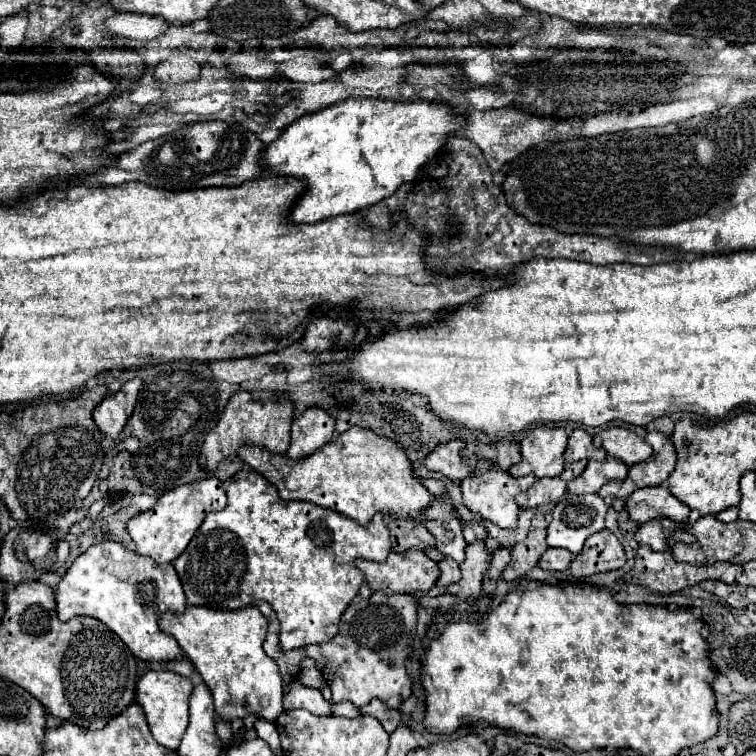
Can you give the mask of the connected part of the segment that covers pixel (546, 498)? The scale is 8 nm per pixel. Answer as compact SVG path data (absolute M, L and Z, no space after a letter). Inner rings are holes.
M541 478L541 480L535 480L535 484L517 494L517 504L519 508L533 508L533 506L539 506L539 504L547 504L547 502L555 502L557 498L551 498L551 478Z

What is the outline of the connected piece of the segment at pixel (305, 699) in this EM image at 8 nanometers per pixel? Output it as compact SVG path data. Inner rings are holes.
M293 680L289 684L289 690L283 696L283 708L293 710L293 708L305 708L317 716L321 714L331 714L331 704L325 702L323 694L317 688L307 688L299 680Z

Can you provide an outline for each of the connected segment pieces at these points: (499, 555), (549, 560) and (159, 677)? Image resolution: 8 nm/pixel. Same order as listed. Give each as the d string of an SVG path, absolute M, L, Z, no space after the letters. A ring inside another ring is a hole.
M497 548L497 550L493 550L493 558L491 558L491 564L489 564L487 576L489 576L491 580L497 580L497 578L501 576L503 568L505 568L509 562L511 562L511 554L509 554L507 548Z
M547 548L545 554L539 560L539 566L543 570L559 570L559 572L563 572L563 570L569 568L573 558L575 556L565 548Z
M149 670L137 682L137 704L141 704L145 710L151 734L161 746L165 746L169 750L179 748L181 738L187 730L189 696L193 692L193 686L195 684L191 678L185 678L185 676L171 672L171 670Z

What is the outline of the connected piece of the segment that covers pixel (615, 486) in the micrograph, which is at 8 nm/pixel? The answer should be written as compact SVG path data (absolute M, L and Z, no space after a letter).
M649 432L645 436L645 442L653 446L653 456L641 464L635 464L629 468L629 476L621 482L607 482L599 496L601 498L627 498L629 494L633 494L639 488L645 486L657 486L657 484L665 484L667 478L671 476L671 472L675 470L675 446L673 442L663 436L661 432Z

